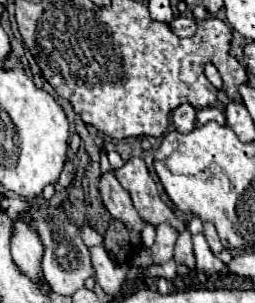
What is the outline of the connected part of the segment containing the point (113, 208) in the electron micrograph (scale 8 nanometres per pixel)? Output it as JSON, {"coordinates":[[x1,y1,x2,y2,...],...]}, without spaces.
{"coordinates":[[114,171,102,173,102,177,100,177,100,195,102,195,104,207,110,211,110,215,114,219,122,221,128,229,142,231,144,221,138,215,138,211,134,209,130,193,120,185]]}

